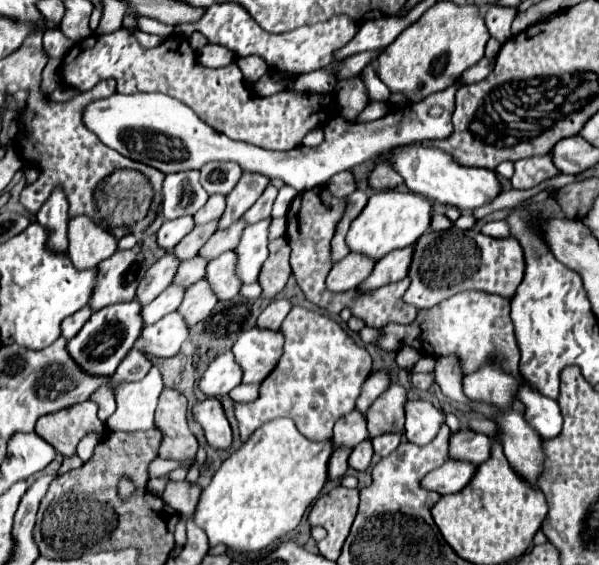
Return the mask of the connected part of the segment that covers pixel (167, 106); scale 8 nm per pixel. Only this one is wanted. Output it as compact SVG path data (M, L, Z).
M453 84L443 92L431 94L429 98L409 104L397 112L387 114L385 118L357 124L347 122L337 116L323 126L325 140L321 146L297 146L293 150L267 150L249 142L233 140L223 132L217 132L213 126L203 122L189 106L183 102L165 96L165 94L113 94L105 100L95 100L87 106L83 120L89 130L93 130L101 142L109 148L129 156L137 162L149 164L165 174L183 172L183 170L201 170L205 162L225 160L235 162L243 168L243 172L263 174L269 180L281 178L297 192L311 190L315 186L323 186L333 174L349 170L365 160L373 160L373 156L387 152L399 144L409 144L415 140L435 140L451 134L451 114L455 102L455 90L463 84Z

